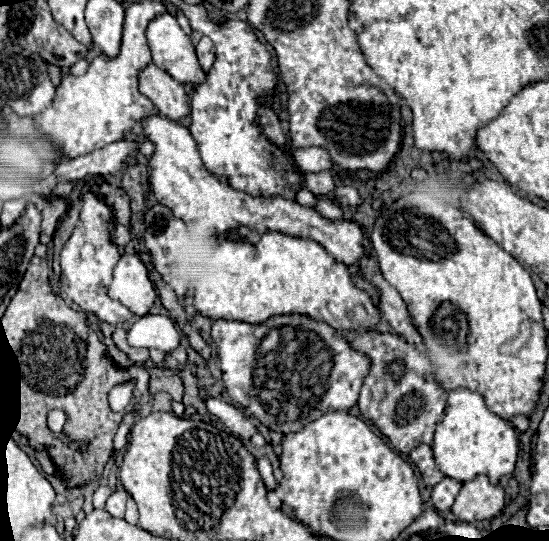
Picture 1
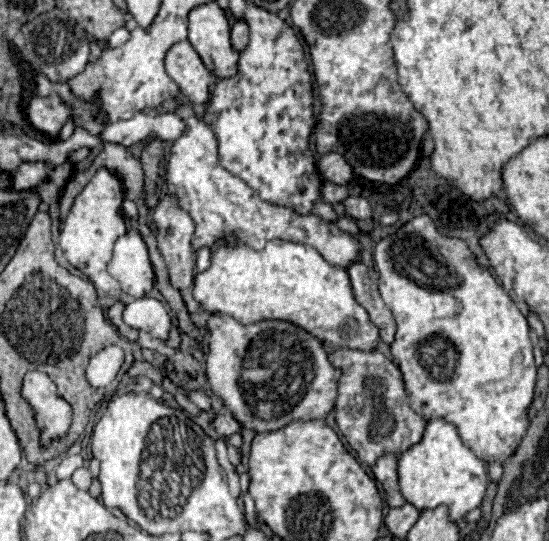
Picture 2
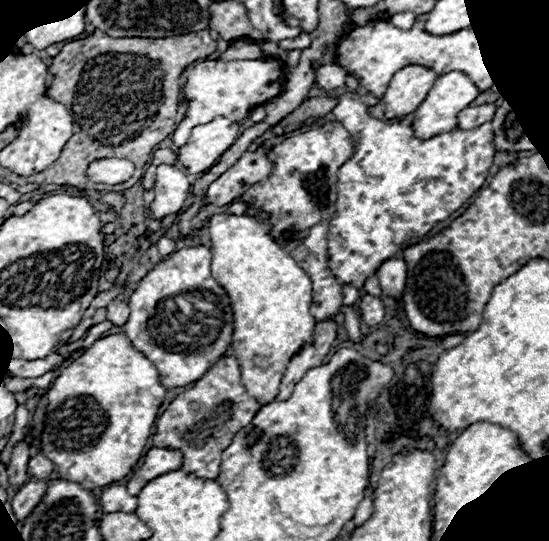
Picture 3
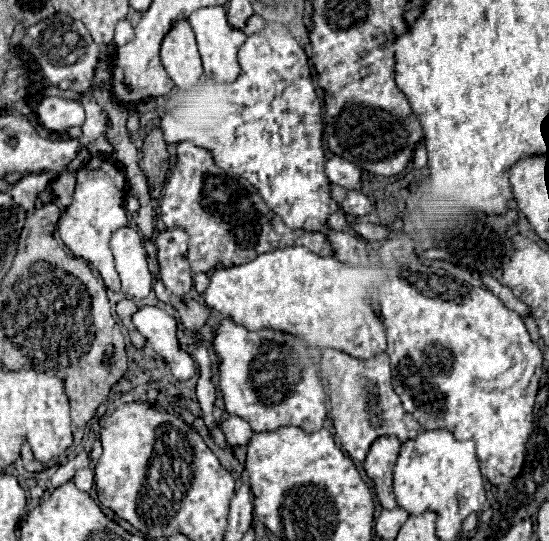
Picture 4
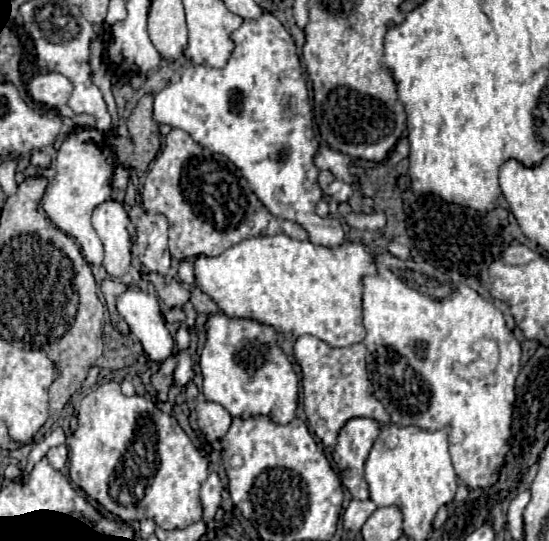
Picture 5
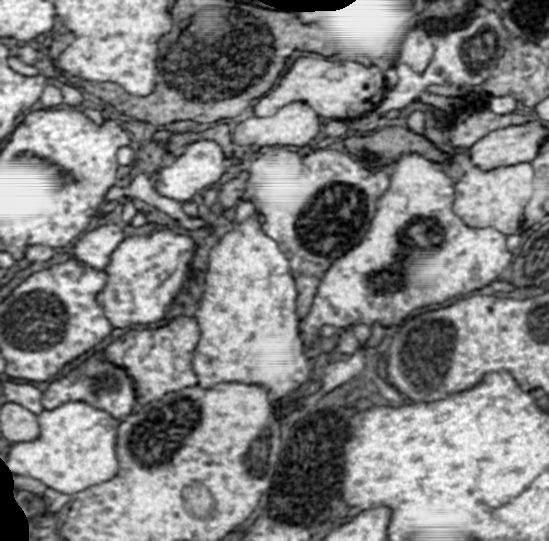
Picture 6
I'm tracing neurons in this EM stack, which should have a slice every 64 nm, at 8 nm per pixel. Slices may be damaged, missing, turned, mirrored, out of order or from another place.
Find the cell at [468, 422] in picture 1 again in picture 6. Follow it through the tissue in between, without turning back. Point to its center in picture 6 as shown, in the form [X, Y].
[76, 448]

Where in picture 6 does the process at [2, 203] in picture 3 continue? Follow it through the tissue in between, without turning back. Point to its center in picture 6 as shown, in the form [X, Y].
[51, 96]

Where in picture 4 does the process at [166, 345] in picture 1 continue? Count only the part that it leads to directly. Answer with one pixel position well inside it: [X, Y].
[162, 331]

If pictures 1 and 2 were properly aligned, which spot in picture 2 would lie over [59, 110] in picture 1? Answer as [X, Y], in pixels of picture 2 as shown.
[87, 78]

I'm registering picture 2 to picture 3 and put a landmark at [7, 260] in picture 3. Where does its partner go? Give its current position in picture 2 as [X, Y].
[132, 497]

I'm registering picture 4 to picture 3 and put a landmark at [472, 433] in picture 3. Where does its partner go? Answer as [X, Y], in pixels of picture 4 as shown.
[514, 180]

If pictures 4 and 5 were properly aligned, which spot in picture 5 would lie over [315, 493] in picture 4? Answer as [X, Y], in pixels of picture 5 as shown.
[289, 479]

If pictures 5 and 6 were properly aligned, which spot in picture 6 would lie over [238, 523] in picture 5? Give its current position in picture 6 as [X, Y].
[6, 284]

